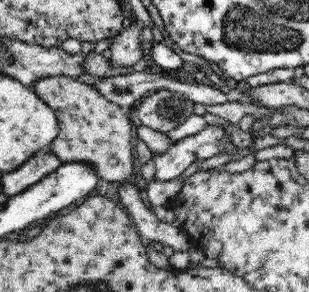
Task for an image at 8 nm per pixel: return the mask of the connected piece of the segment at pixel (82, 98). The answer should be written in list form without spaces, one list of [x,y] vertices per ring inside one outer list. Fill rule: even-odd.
[[[54,76],[40,79],[32,86],[42,101],[54,110],[59,123],[59,134],[51,143],[51,151],[65,163],[76,162],[92,166],[92,172],[98,176],[101,183],[118,182],[123,184],[133,174],[137,162],[132,152],[132,126],[127,111],[108,101],[90,84],[81,83],[70,76]]]

